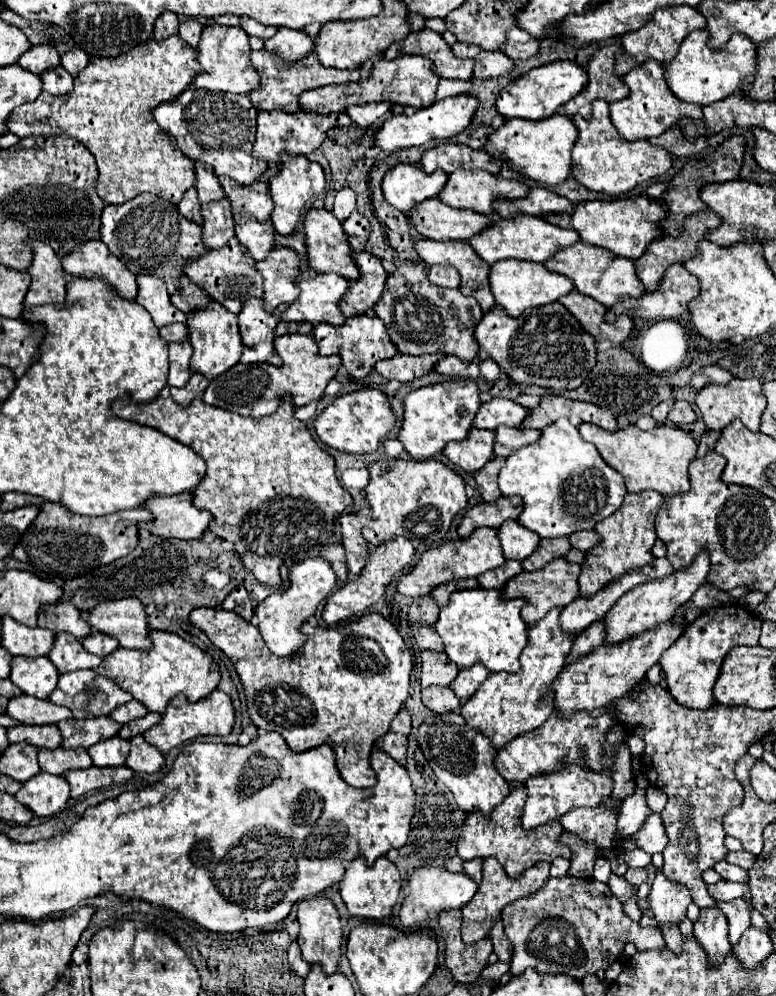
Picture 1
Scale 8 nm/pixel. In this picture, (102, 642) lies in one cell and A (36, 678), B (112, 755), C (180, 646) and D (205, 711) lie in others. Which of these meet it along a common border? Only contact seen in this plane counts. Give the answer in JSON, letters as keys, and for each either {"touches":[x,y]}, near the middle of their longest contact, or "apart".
{"A":"apart","B":"apart","C":{"touches":[110,652]},"D":"apart"}

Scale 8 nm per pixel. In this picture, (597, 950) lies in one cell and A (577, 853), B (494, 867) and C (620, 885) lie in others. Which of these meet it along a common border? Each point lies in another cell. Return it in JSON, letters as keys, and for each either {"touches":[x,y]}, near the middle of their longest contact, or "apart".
{"A":{"touches":[579,876]},"B":{"touches":[524,897]},"C":{"touches":[613,893]}}

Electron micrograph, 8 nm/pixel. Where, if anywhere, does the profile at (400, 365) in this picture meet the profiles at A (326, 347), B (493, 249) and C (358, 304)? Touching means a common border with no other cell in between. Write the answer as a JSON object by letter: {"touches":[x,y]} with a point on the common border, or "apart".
{"A":{"touches":[384,359]},"B":"apart","C":"apart"}

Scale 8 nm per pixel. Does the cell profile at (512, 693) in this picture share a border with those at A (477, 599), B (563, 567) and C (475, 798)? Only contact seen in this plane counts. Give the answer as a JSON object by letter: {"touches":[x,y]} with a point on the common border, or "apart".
{"A":{"touches":[518,658]},"B":{"touches":[545,615]},"C":{"touches":[477,730]}}

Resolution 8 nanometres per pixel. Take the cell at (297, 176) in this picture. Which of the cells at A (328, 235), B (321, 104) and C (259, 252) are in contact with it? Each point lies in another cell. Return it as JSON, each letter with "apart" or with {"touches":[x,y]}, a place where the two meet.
{"A":{"touches":[302,214]},"B":"apart","C":{"touches":[273,226]}}

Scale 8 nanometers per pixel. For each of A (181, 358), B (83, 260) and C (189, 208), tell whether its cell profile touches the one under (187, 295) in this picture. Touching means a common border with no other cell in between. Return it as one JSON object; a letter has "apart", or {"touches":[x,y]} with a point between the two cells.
{"A":"apart","B":"apart","C":"apart"}

